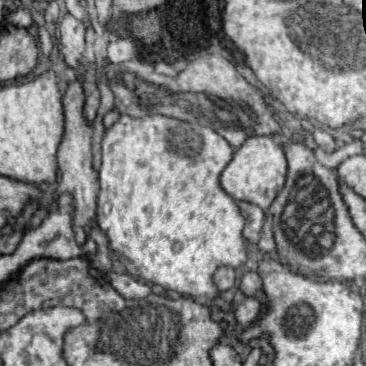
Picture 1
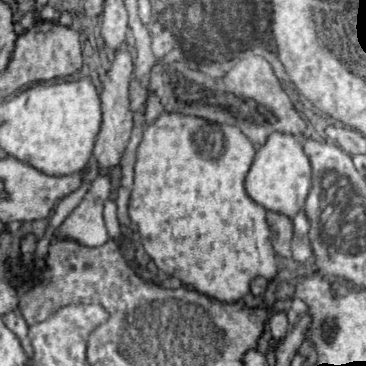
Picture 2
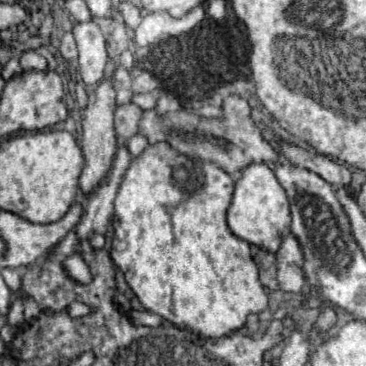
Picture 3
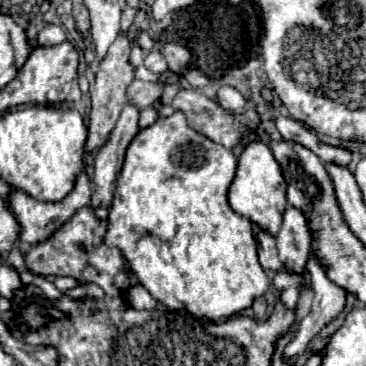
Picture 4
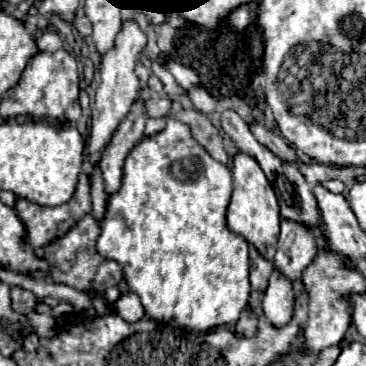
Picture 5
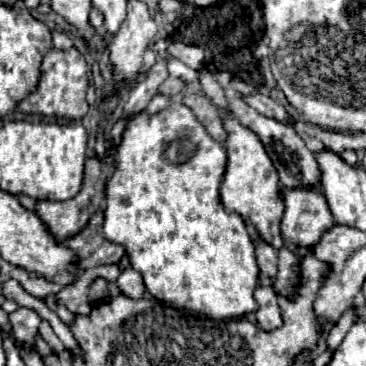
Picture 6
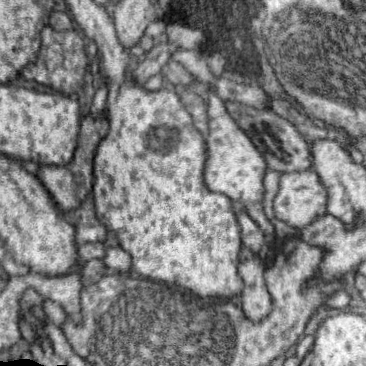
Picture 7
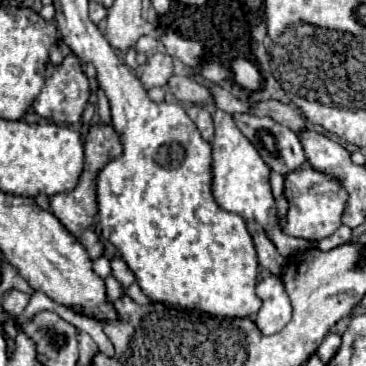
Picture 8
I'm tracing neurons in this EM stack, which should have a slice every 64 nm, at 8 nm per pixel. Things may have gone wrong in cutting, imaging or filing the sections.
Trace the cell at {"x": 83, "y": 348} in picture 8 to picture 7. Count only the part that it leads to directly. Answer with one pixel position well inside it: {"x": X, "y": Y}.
{"x": 56, "y": 315}

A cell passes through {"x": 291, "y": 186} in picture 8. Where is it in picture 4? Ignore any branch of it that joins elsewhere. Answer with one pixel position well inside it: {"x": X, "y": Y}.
{"x": 296, "y": 239}

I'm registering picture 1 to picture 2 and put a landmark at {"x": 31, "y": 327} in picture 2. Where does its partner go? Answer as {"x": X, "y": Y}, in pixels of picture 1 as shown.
{"x": 1, "y": 336}

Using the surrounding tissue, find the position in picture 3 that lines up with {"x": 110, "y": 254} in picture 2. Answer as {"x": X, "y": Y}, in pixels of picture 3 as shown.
{"x": 98, "y": 297}

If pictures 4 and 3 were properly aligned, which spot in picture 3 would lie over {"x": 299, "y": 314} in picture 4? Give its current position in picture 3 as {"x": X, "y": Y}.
{"x": 296, "y": 331}

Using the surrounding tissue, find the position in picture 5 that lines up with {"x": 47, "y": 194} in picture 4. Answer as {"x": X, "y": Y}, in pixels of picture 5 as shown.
{"x": 43, "y": 200}

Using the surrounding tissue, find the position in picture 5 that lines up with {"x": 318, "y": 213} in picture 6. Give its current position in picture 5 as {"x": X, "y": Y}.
{"x": 308, "y": 233}

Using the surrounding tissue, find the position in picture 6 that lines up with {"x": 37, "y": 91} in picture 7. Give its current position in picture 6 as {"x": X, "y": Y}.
{"x": 43, "y": 127}

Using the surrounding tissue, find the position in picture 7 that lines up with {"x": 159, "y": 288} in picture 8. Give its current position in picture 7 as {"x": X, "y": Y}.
{"x": 148, "y": 267}

